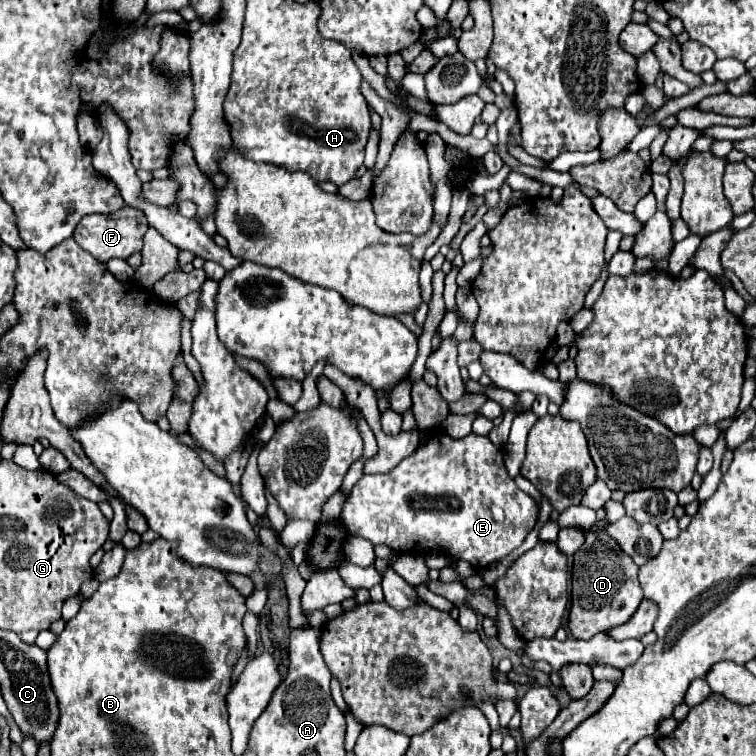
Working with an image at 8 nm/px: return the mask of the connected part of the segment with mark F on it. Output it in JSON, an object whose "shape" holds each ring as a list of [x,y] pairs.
{"shape":[[[124,206],[118,212],[108,214],[108,216],[102,216],[102,214],[84,216],[82,222],[74,230],[74,240],[78,242],[78,246],[82,246],[86,252],[90,252],[100,262],[108,262],[112,258],[126,260],[134,252],[142,250],[142,238],[146,234],[146,230],[148,230],[146,216],[140,210]]]}

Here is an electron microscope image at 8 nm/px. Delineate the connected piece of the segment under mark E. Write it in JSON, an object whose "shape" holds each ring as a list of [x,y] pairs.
{"shape":[[[434,434],[434,436],[432,436],[426,444],[422,444],[414,454],[410,454],[408,458],[404,458],[392,472],[388,472],[388,474],[376,474],[376,476],[372,476],[372,474],[362,476],[362,478],[356,482],[356,486],[352,488],[352,492],[350,492],[350,496],[348,496],[346,504],[344,504],[344,510],[342,510],[342,514],[340,514],[340,520],[342,520],[342,524],[346,526],[348,534],[352,534],[352,536],[362,536],[362,538],[370,540],[372,544],[386,544],[386,546],[390,546],[390,548],[394,548],[394,550],[398,550],[398,552],[416,552],[416,550],[418,550],[418,552],[430,552],[430,554],[446,554],[446,556],[452,558],[452,560],[466,560],[474,570],[484,570],[484,568],[488,568],[490,564],[506,558],[510,552],[514,552],[514,550],[526,540],[528,532],[530,532],[530,530],[534,528],[534,524],[536,524],[536,516],[538,516],[536,502],[534,502],[528,494],[524,494],[524,492],[516,486],[516,482],[508,476],[508,472],[506,472],[506,468],[504,468],[504,454],[502,454],[502,450],[500,450],[498,446],[494,446],[494,444],[490,442],[488,436],[468,434],[466,438],[454,440],[454,438],[446,436],[446,434],[442,434],[442,446],[440,446],[440,438]]]}

